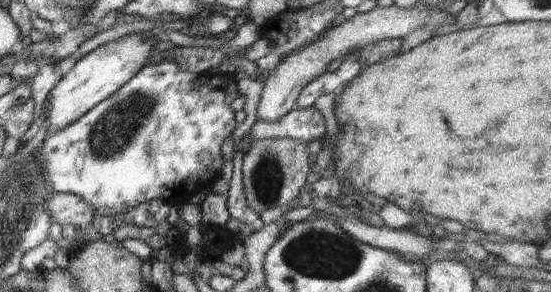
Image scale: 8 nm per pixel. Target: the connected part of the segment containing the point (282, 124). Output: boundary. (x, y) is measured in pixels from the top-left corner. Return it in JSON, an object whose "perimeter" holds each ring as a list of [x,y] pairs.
{"perimeter":[[[313,106],[294,108],[276,122],[257,119],[243,143],[248,147],[251,143],[264,138],[293,138],[309,143],[324,137],[326,133],[324,122],[322,113]]]}

